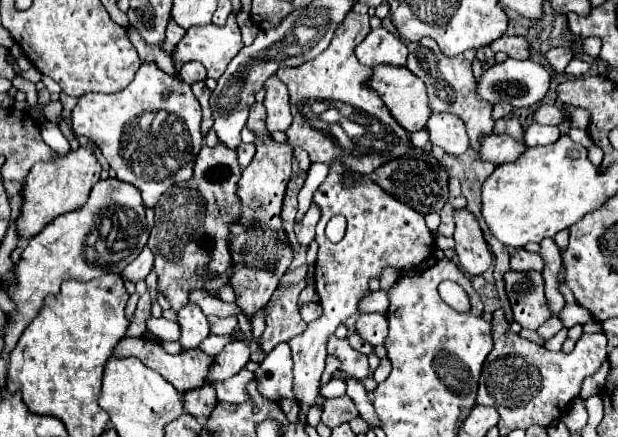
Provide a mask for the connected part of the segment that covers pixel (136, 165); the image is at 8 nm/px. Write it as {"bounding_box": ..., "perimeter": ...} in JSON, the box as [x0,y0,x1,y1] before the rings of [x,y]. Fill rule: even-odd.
{"bounding_box":[72,62,204,208],"perimeter":[[[142,62],[136,78],[124,90],[116,94],[88,92],[80,96],[80,102],[72,110],[74,134],[94,142],[110,162],[118,180],[134,184],[142,192],[148,208],[154,208],[170,186],[192,178],[196,154],[204,146],[200,122],[200,104],[190,86],[180,78],[168,76],[154,62]],[[160,110],[164,110],[160,124],[154,120],[152,128],[146,130],[138,126],[138,120],[144,114],[154,114],[156,118]]]}

